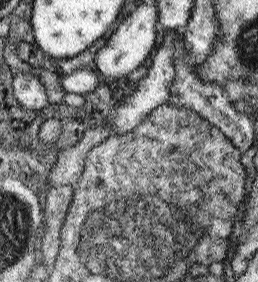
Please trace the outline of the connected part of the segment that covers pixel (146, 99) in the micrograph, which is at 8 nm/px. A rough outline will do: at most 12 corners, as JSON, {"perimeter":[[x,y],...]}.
{"perimeter":[[169,30],[137,92],[111,120],[117,134],[131,132],[151,110],[167,102],[173,78]]}

